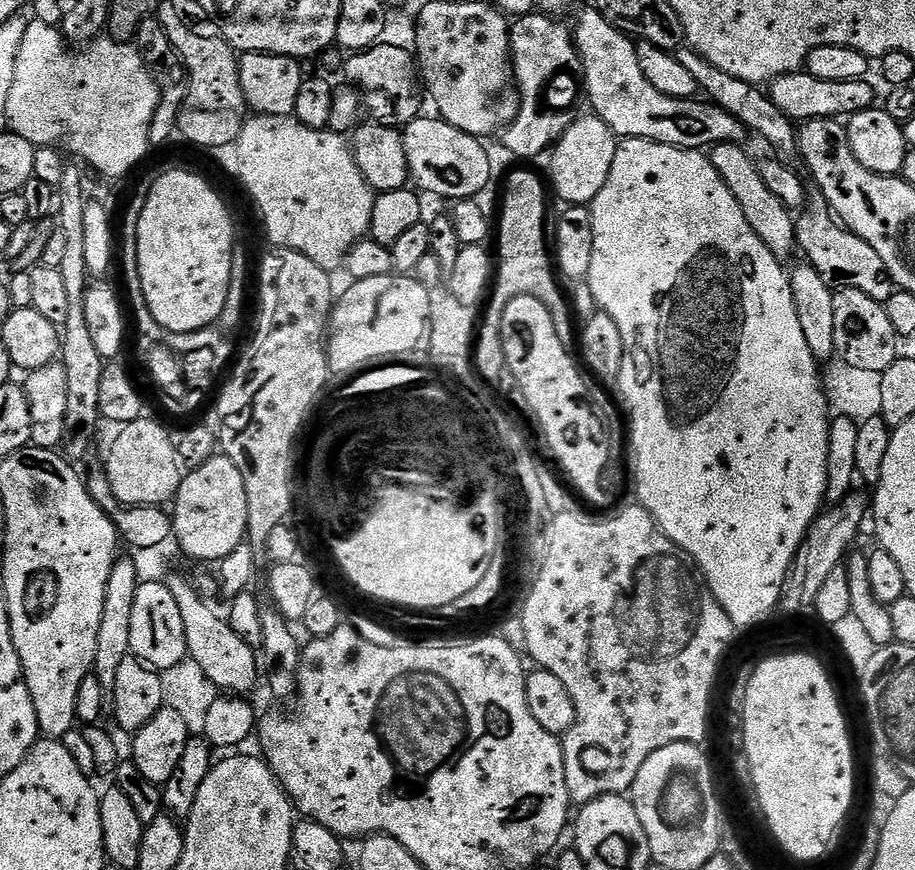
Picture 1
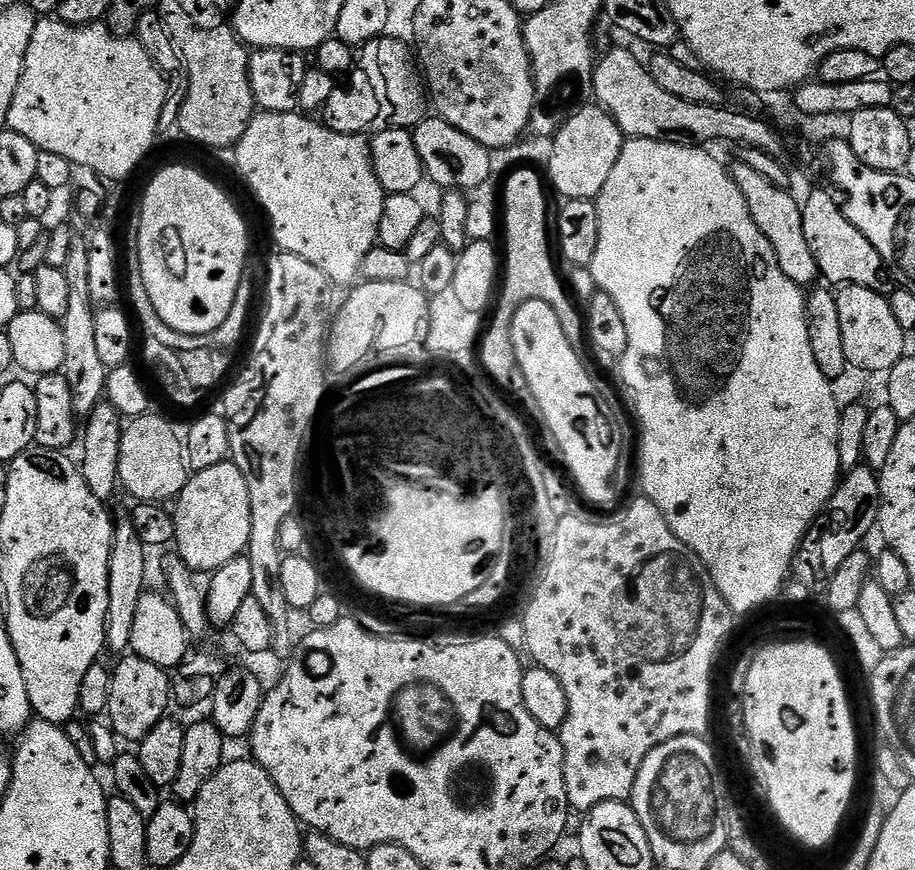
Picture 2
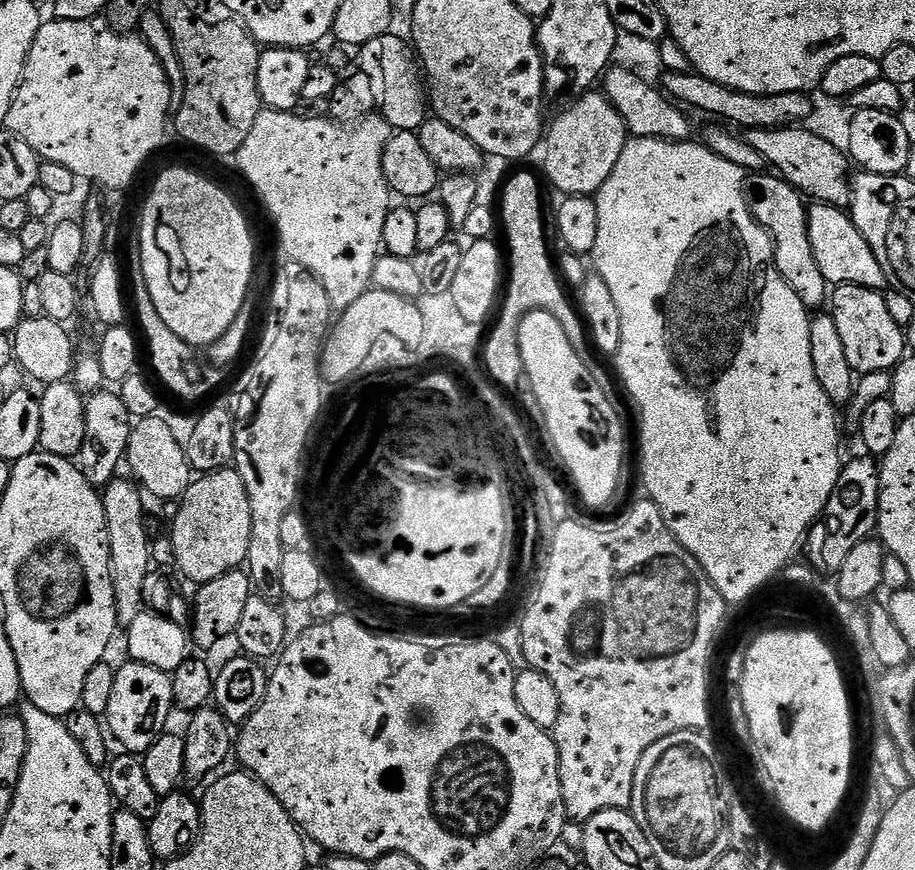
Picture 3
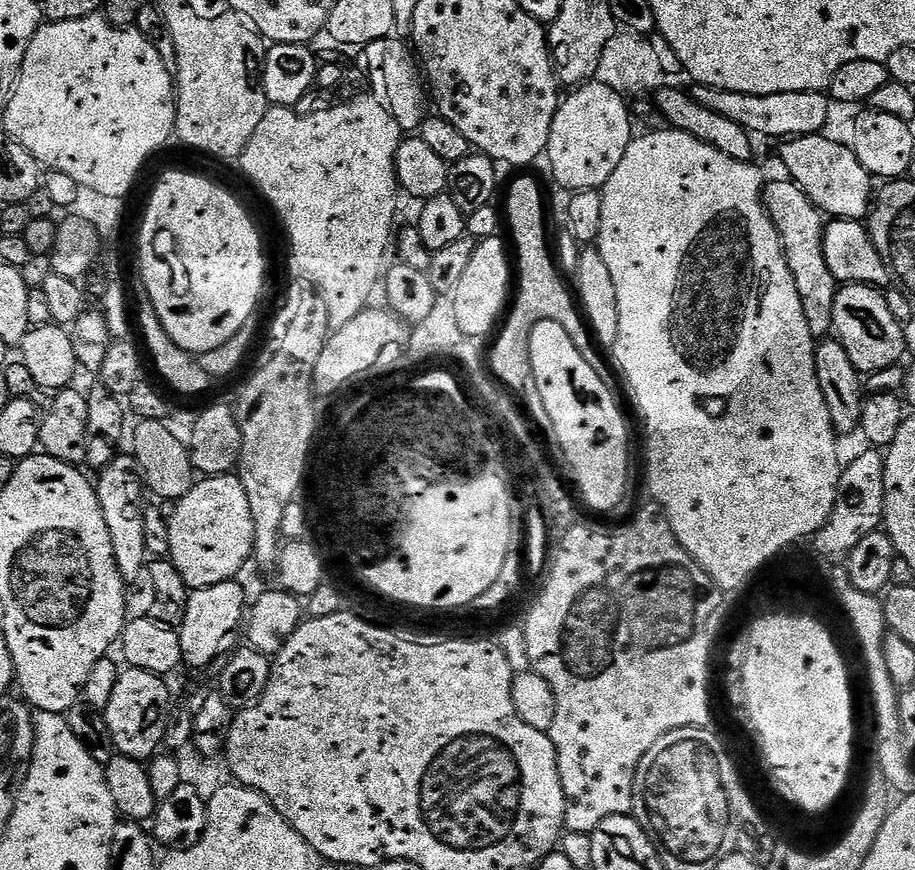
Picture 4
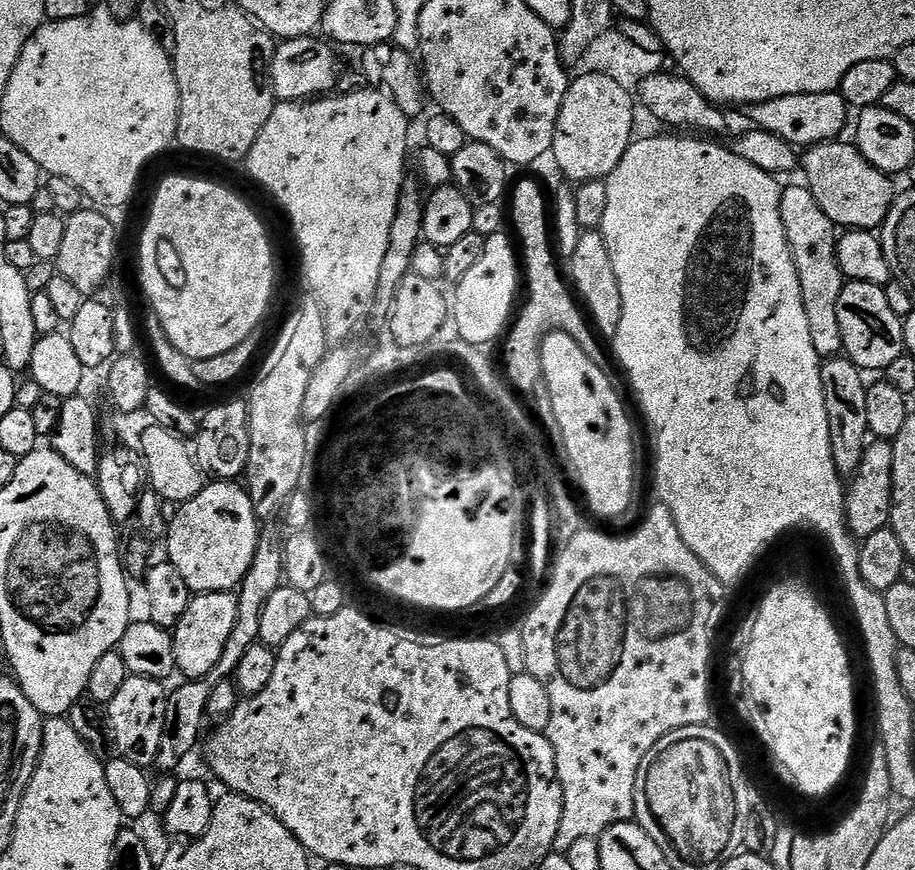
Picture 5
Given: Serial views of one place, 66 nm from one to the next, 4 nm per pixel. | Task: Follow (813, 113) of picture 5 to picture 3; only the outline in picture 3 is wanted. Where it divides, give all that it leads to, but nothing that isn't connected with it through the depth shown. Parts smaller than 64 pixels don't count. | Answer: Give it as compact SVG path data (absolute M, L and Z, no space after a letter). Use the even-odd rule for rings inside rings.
M691 71L668 72L663 77L662 88L673 101L689 109L697 108L698 111L705 112L708 116L717 116L720 119L717 121L727 122L729 125L737 124L737 126L732 126L737 129L741 128L740 130L796 126L803 122L813 109L813 101L802 92L787 92L777 96L747 96L745 92L730 90L718 82L710 82L710 78L697 76ZM724 120L729 120L729 122Z

